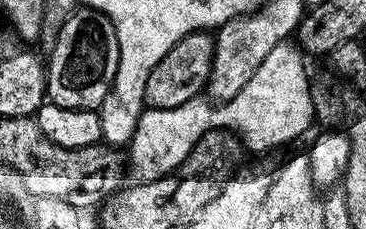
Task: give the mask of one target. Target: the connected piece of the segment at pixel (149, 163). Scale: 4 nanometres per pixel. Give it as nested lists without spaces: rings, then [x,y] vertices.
[[[288,41],[277,44],[245,88],[223,107],[208,107],[203,98],[197,97],[174,109],[145,108],[135,120],[135,132],[128,147],[133,180],[150,183],[168,175],[189,156],[201,137],[215,127],[233,127],[245,141],[245,148],[258,153],[284,145],[306,132],[315,118],[312,87],[308,85],[303,52],[290,44]]]

